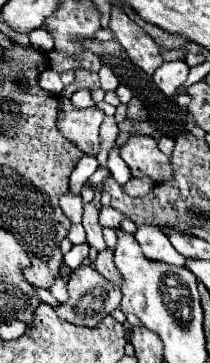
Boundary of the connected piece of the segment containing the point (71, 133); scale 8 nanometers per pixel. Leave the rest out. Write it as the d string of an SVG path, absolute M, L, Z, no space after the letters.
M60 95L58 103L58 129L66 139L76 143L84 153L98 153L100 139L98 129L102 125L104 113L96 105L86 109L76 109L66 95Z

